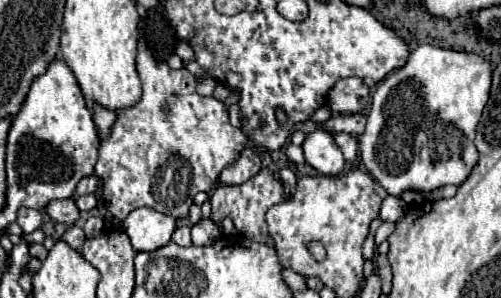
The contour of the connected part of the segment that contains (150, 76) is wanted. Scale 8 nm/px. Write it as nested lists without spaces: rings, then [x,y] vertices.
[[[144,39],[138,43],[136,71],[142,83],[142,97],[136,105],[118,111],[118,121],[112,127],[110,139],[104,139],[98,151],[94,173],[102,179],[102,197],[108,211],[120,221],[138,207],[150,207],[176,219],[186,219],[194,195],[198,191],[210,193],[216,187],[224,165],[230,165],[236,159],[236,149],[240,149],[250,137],[240,127],[230,125],[228,109],[222,101],[196,93],[194,75],[188,69],[174,71],[166,63],[156,63]]]

